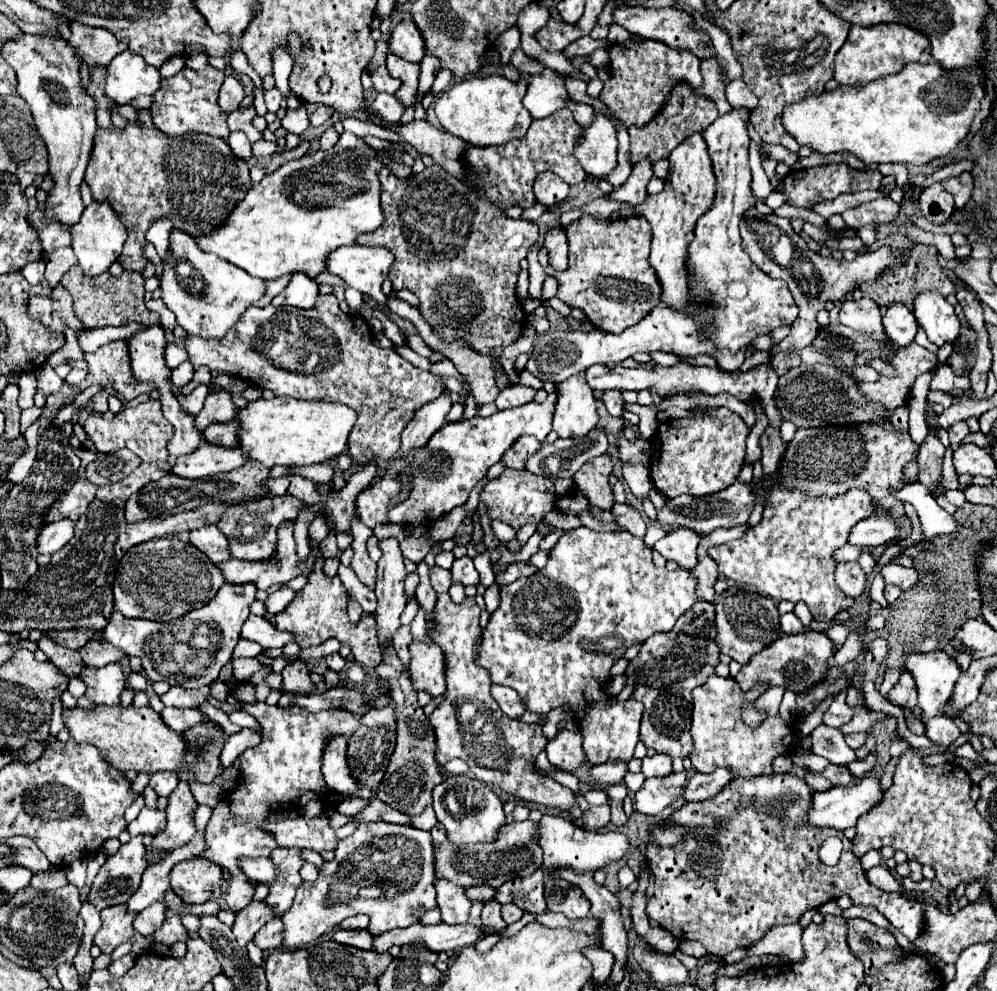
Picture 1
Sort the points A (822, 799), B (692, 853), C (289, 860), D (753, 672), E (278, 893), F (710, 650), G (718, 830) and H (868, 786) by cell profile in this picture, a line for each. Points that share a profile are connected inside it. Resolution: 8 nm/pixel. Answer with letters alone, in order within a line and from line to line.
A H
B G
C E
D
F

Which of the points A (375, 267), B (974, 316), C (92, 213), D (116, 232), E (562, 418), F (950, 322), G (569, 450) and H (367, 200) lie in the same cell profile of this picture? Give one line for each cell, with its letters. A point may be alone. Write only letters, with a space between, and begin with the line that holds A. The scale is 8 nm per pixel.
A
B
C D
E
F
G
H

